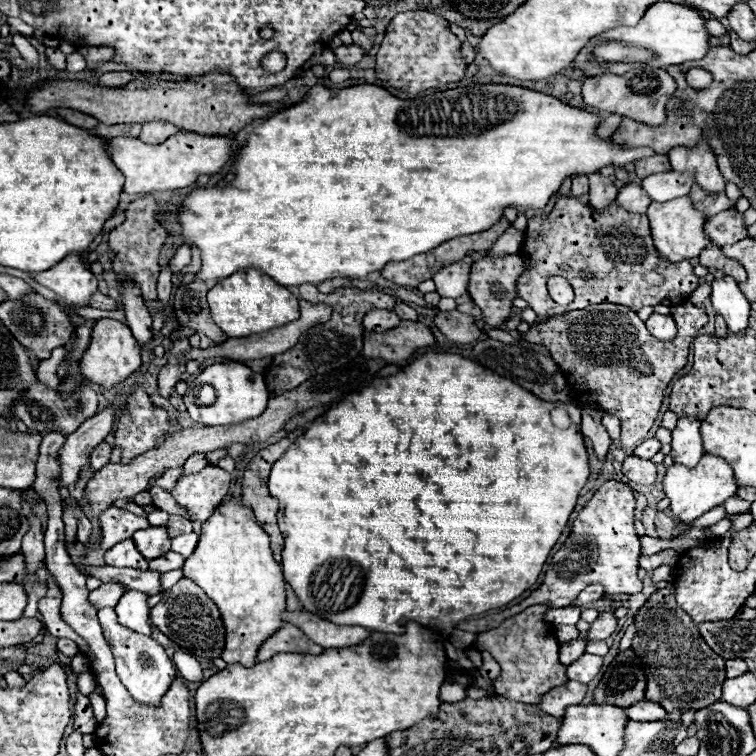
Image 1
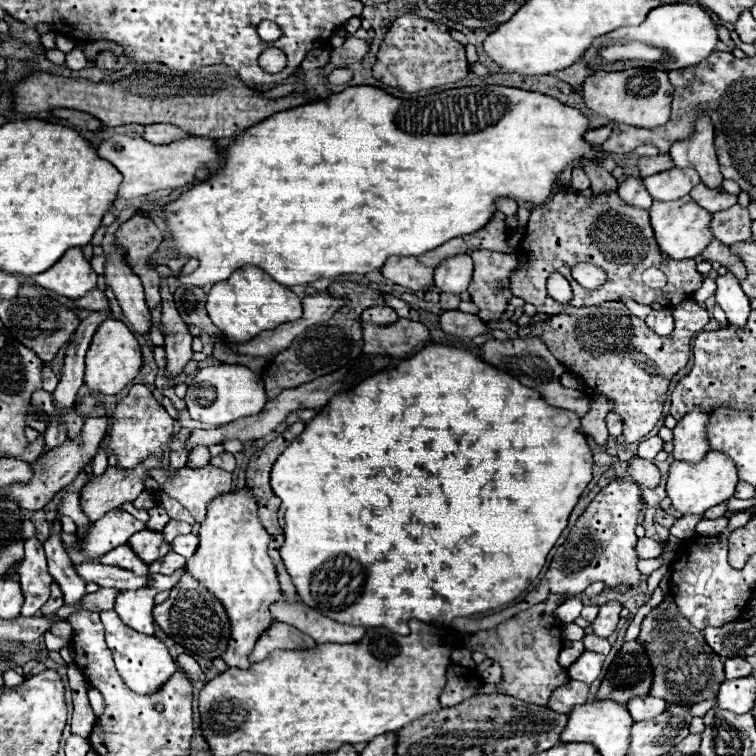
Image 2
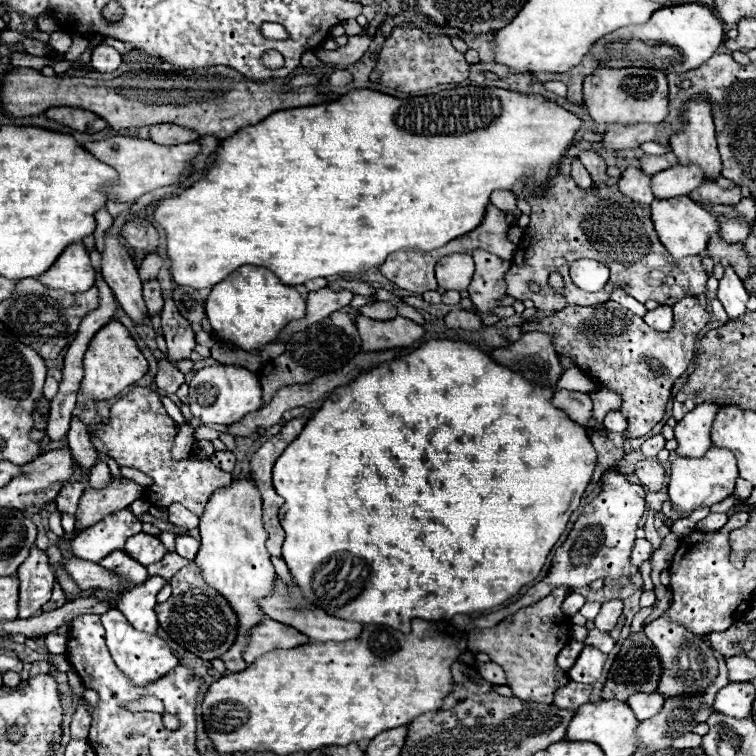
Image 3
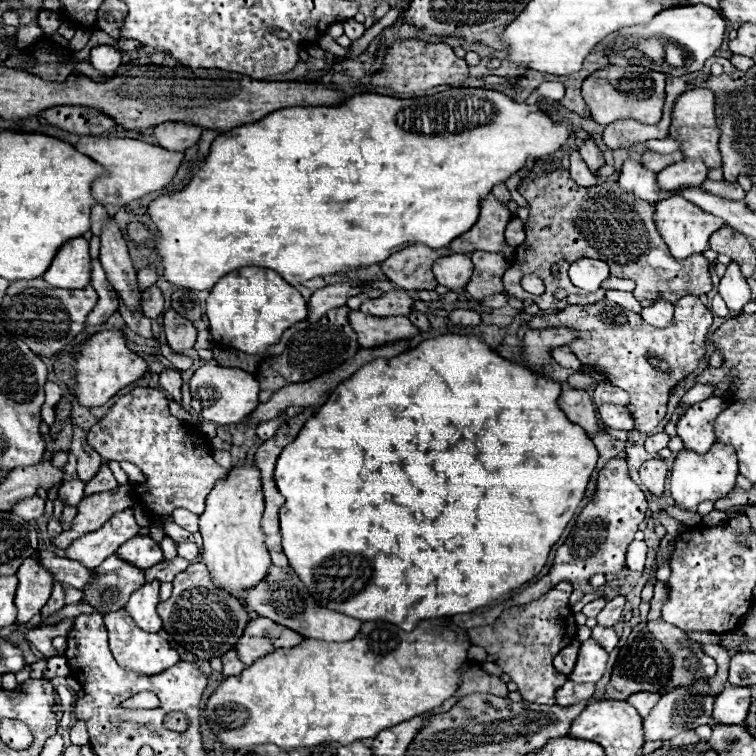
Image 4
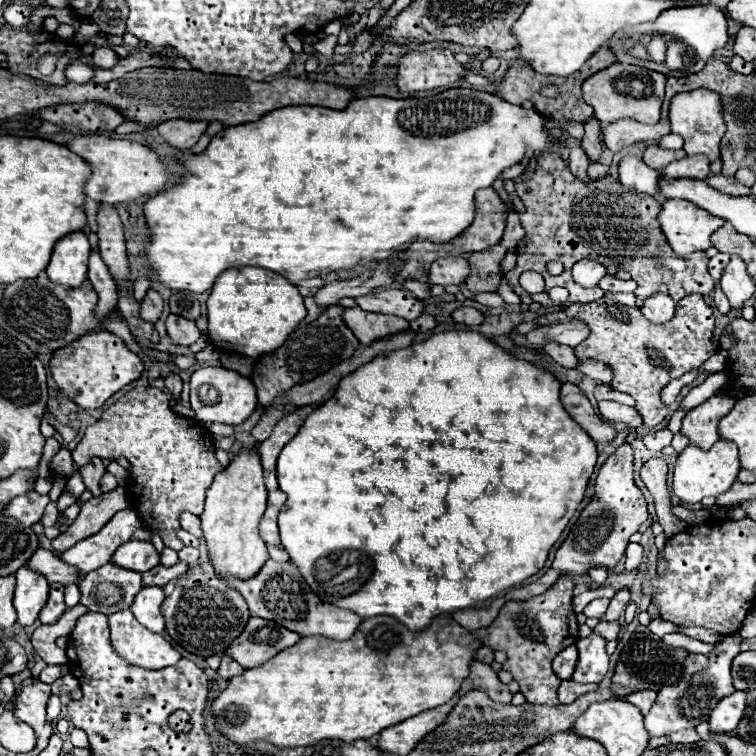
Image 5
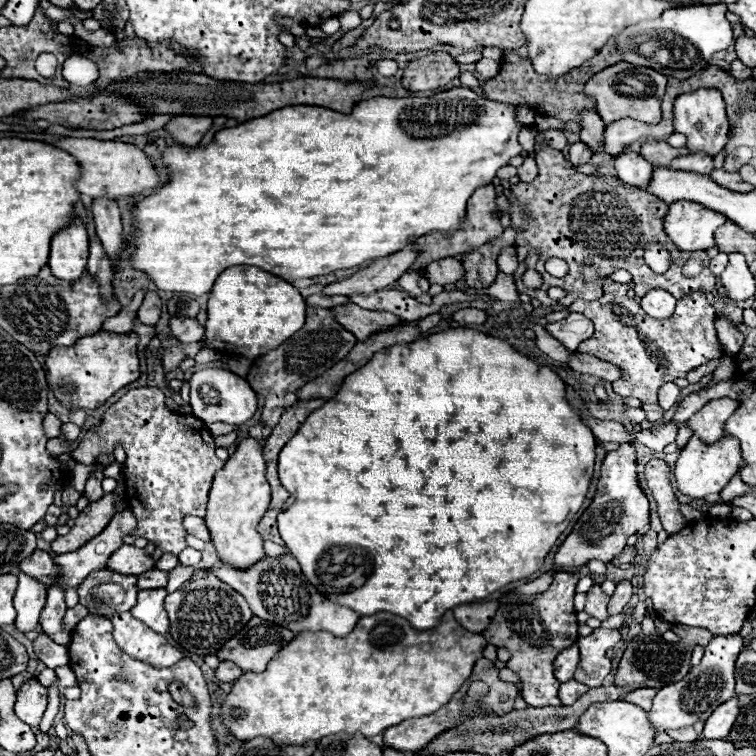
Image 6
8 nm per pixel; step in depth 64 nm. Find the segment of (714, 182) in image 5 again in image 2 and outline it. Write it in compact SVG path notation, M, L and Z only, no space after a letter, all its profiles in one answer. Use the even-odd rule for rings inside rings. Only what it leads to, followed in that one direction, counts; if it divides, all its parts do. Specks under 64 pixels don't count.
M698 184L698 188L694 188L690 196L694 198L694 202L698 202L702 208L706 208L712 214L726 210L738 202L738 196L728 194L722 188L706 188L704 184Z

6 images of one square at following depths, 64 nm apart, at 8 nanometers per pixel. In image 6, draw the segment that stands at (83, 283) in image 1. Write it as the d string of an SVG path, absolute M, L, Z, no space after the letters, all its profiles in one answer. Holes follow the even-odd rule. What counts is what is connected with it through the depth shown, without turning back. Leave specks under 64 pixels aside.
M76 214L72 224L58 230L50 246L50 268L60 280L74 282L86 270L88 236L82 218Z

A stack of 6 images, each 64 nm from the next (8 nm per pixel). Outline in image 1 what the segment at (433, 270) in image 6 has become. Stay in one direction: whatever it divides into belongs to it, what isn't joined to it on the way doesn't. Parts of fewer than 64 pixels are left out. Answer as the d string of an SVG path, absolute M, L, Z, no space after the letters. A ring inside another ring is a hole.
M466 256L464 260L458 260L454 264L440 268L432 278L434 284L436 284L436 292L440 296L448 296L448 298L462 296L468 288L470 266L472 266L472 258Z

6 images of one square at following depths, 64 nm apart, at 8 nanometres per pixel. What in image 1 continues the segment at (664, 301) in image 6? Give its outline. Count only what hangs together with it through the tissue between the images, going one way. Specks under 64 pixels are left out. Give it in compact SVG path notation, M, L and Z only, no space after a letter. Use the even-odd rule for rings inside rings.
M654 312L646 320L646 326L652 332L652 336L656 336L662 342L668 342L668 340L672 340L676 336L676 324L674 324L672 316L664 316L664 314L656 314Z

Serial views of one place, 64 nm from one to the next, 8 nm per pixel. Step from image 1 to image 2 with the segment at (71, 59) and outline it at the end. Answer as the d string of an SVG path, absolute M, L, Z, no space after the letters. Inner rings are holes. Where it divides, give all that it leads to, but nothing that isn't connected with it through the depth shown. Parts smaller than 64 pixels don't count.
M76 40L74 50L66 54L66 66L68 66L70 70L82 70L82 68L88 66L88 62L86 62L86 58L84 58L84 52L82 52L82 46L84 46L84 44L82 44L80 40Z

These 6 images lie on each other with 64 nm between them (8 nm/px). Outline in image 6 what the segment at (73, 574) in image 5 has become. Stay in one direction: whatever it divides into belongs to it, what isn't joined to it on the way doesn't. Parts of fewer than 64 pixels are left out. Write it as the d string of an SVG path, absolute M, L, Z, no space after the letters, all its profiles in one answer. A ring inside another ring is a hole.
M36 550L34 556L28 556L26 560L22 560L22 564L18 564L18 572L24 572L50 586L58 574L58 566L44 550Z

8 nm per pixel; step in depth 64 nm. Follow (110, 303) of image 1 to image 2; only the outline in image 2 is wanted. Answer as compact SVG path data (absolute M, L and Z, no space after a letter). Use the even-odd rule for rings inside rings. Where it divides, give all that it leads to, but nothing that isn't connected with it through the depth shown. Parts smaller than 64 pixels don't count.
M94 288L86 296L82 296L82 310L102 310L106 306L108 306L108 302L104 298L104 292L98 288Z

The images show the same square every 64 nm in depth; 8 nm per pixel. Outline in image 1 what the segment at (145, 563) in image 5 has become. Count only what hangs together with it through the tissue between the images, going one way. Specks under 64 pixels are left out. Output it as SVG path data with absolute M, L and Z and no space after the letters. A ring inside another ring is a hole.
M150 526L142 532L134 532L132 540L146 560L160 558L170 550L170 538L164 526Z

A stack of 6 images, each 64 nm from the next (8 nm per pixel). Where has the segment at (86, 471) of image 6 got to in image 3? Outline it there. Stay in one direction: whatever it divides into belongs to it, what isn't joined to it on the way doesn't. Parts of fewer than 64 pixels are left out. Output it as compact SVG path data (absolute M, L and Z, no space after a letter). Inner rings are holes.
M72 482L72 484L66 484L60 488L58 496L56 496L56 506L58 510L64 514L64 512L70 512L70 514L76 514L76 508L78 508L78 500L82 496L82 482Z

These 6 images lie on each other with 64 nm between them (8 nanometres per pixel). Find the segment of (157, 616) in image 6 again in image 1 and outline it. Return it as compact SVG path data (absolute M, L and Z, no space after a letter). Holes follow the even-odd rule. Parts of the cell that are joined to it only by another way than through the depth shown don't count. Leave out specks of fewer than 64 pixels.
M172 570L172 572L166 572L160 576L160 584L162 584L162 590L170 590L180 578L182 578L182 570ZM126 592L118 604L116 604L116 614L118 622L134 632L152 634L152 624L150 624L150 606L148 606L148 596L144 592Z

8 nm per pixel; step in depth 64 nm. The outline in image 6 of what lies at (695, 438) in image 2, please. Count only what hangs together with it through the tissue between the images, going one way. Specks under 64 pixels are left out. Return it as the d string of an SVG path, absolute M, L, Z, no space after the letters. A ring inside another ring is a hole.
M720 398L710 400L700 412L696 412L688 424L694 430L694 436L698 436L702 442L712 444L724 436L724 422L738 410L740 402L732 398Z

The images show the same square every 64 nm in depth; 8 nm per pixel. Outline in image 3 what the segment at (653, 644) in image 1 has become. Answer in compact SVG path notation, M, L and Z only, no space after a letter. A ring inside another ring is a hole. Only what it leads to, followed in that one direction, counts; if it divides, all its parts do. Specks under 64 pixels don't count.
M660 616L652 620L650 624L646 624L644 632L654 642L662 658L664 670L662 670L662 680L658 686L658 692L662 696L692 696L692 694L704 692L708 684L718 676L718 662L710 646L704 640L696 638L696 634L692 634L690 630L682 628L680 624L668 622L666 616Z

